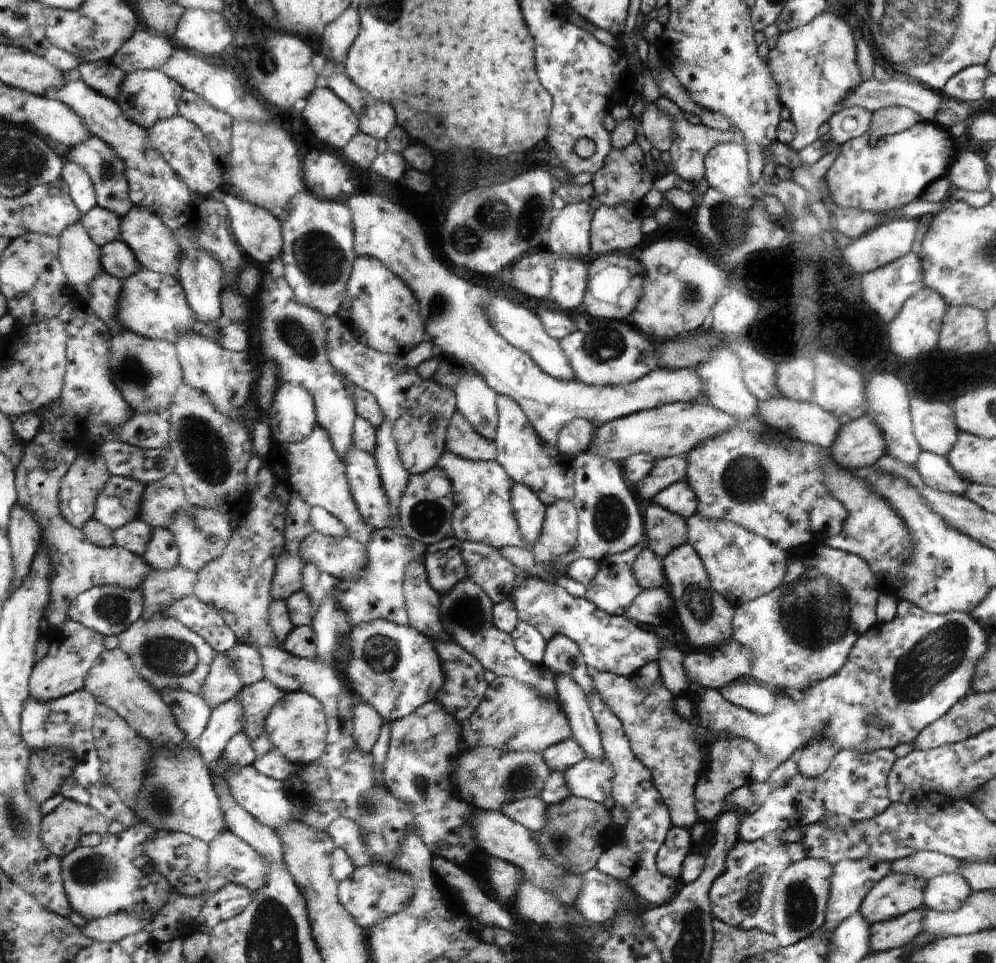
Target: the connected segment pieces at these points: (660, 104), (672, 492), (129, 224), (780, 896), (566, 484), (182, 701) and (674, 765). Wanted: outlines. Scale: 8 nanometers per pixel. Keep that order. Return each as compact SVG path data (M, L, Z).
M660 97L655 105L661 111L671 116L673 120L672 146L669 148L673 171L688 182L698 182L705 178L705 158L709 150L718 143L728 142L733 138L733 130L728 128L724 131L714 130L706 125L693 125L685 118L686 113L669 98Z
M687 481L675 482L668 489L662 489L652 501L685 519L692 517L698 510L697 494Z
M133 207L121 217L121 240L133 249L133 253L140 263L140 267L157 272L161 275L177 274L178 252L180 248L176 246L176 239L165 223L154 213L142 207Z
M808 857L795 862L777 882L771 908L773 932L782 947L794 945L822 928L826 922L834 866L822 859Z
M497 394L496 402L499 416L493 438L498 450L496 462L505 468L514 483L529 486L547 506L566 499L571 501L575 497L572 457L562 454L555 443L546 445L523 408L513 398Z
M164 689L160 691L161 697L173 712L177 725L183 730L187 744L196 744L198 737L203 734L211 715L211 709L200 695L182 689Z
M592 670L592 677L595 690L600 692L601 697L604 697L605 701L609 704L609 707L612 708L612 712L614 712L614 714L616 714L616 716L618 716L618 718L622 721L626 736L630 741L632 752L636 755L636 758L638 758L638 760L646 766L646 768L650 769L654 786L656 786L658 792L661 794L662 800L668 807L672 824L675 827L682 827L685 829L692 828L692 826L697 824L700 820L700 816L696 809L696 780L700 780L698 778L698 772L696 772L696 770L698 770L698 766L700 766L700 741L702 741L703 744L708 744L708 742L710 742L710 738L712 738L712 736L708 734L709 730L706 730L703 726L694 727L693 724L684 718L678 711L676 711L676 716L678 716L678 718L668 718L668 702L673 702L673 700L668 700L668 694L671 694L671 692L663 685L663 681L662 685L653 685L652 689L643 690L633 681L633 676L625 677L608 671Z

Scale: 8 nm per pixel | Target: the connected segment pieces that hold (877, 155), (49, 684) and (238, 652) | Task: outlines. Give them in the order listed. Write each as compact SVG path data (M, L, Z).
M922 120L911 129L873 141L868 134L847 140L824 175L830 201L840 208L855 208L882 215L922 200L928 186L946 176L960 148L950 128Z
M70 620L64 628L50 630L50 632L72 632L72 638L54 640L50 656L45 658L46 662L40 662L34 670L31 678L32 697L36 696L46 702L68 696L78 690L84 690L87 686L88 674L93 672L93 668L99 663L98 660L103 657L104 650L106 650L106 638L100 632L86 628L80 622Z
M238 642L228 652L242 678L244 686L265 678L262 655L257 648Z

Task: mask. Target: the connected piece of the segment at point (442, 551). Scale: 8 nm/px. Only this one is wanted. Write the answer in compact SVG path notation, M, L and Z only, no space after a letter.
M456 536L431 544L427 548L424 565L430 586L440 595L468 578L467 564L461 553L461 540Z

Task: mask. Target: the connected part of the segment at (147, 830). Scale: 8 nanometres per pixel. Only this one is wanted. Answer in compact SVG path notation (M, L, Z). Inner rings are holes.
M138 822L126 828L118 836L108 834L95 847L79 846L73 853L63 858L62 875L65 887L76 912L86 918L110 916L116 912L140 912L154 916L168 900L170 884L162 874L156 872L150 858L146 860L144 844L154 838L154 828L146 822ZM140 874L146 874L142 886L136 886Z

